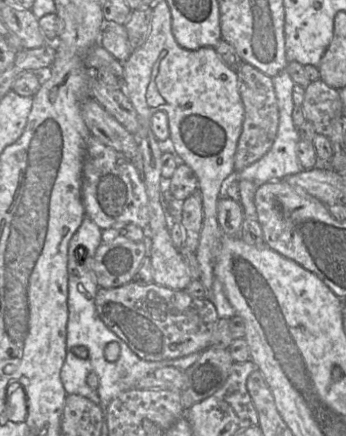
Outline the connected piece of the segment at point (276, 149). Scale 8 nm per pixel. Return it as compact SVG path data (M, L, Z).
M286 68L274 76L272 80L279 109L277 136L270 150L262 158L240 171L233 171L223 181L223 194L237 202L239 200L238 183L241 180L247 180L253 182L257 186L260 186L264 183L270 182L271 180L284 179L289 175L296 174L304 170L297 155L298 143L301 138L297 127L295 127L292 120L292 111L294 108L292 91L295 82L288 74Z

